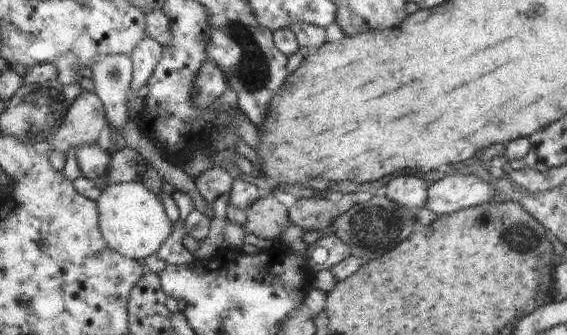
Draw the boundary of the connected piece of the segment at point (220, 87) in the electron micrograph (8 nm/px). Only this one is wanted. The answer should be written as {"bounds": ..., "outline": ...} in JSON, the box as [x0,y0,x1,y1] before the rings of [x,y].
{"bounds":[194,59,229,110],"outline":[[[208,59],[194,84],[194,103],[206,110],[229,89],[223,72]]]}

